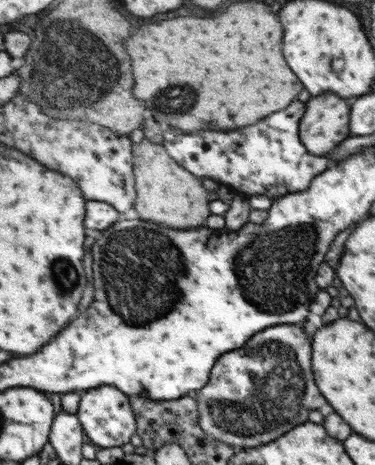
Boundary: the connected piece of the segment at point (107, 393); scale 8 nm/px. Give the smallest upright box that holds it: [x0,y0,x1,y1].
[77,386,138,448]

